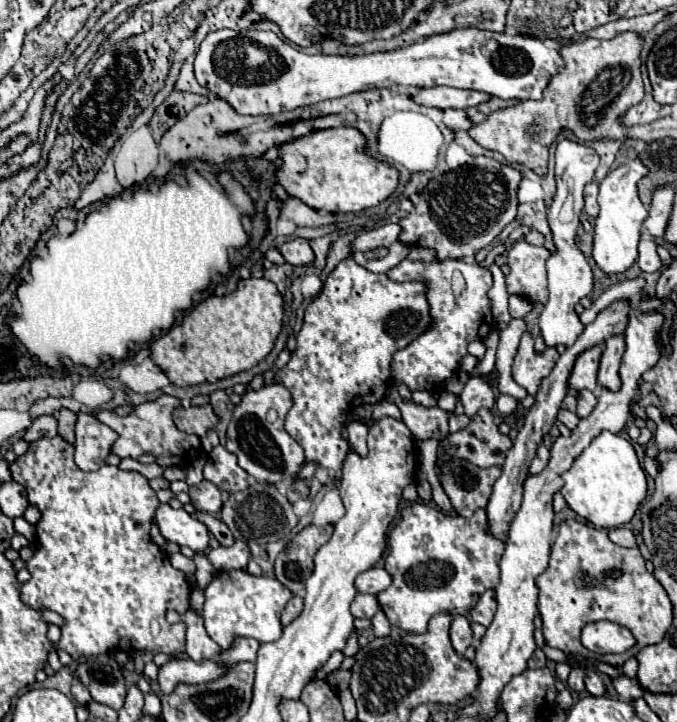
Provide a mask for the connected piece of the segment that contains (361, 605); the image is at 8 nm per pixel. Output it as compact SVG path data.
M357 594L351 604L351 614L355 618L373 618L377 612L377 598L371 594Z

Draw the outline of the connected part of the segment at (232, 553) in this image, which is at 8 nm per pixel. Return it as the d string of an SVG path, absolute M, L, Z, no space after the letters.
M235 540L233 546L219 546L215 550L209 550L207 558L209 562L215 566L215 570L219 572L229 572L229 570L245 570L247 562L249 562L249 548L247 542L239 542Z

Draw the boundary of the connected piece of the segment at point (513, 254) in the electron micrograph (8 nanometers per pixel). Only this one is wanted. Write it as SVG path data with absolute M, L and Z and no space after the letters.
M525 240L515 242L509 248L511 272L505 276L507 292L519 294L533 304L547 302L547 272L545 262L551 252L543 246L533 246Z

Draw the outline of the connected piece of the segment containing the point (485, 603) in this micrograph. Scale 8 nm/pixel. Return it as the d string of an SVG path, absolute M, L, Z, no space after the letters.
M487 590L475 604L475 608L467 614L469 620L473 622L479 622L483 626L489 626L493 622L493 616L495 616L495 590Z

